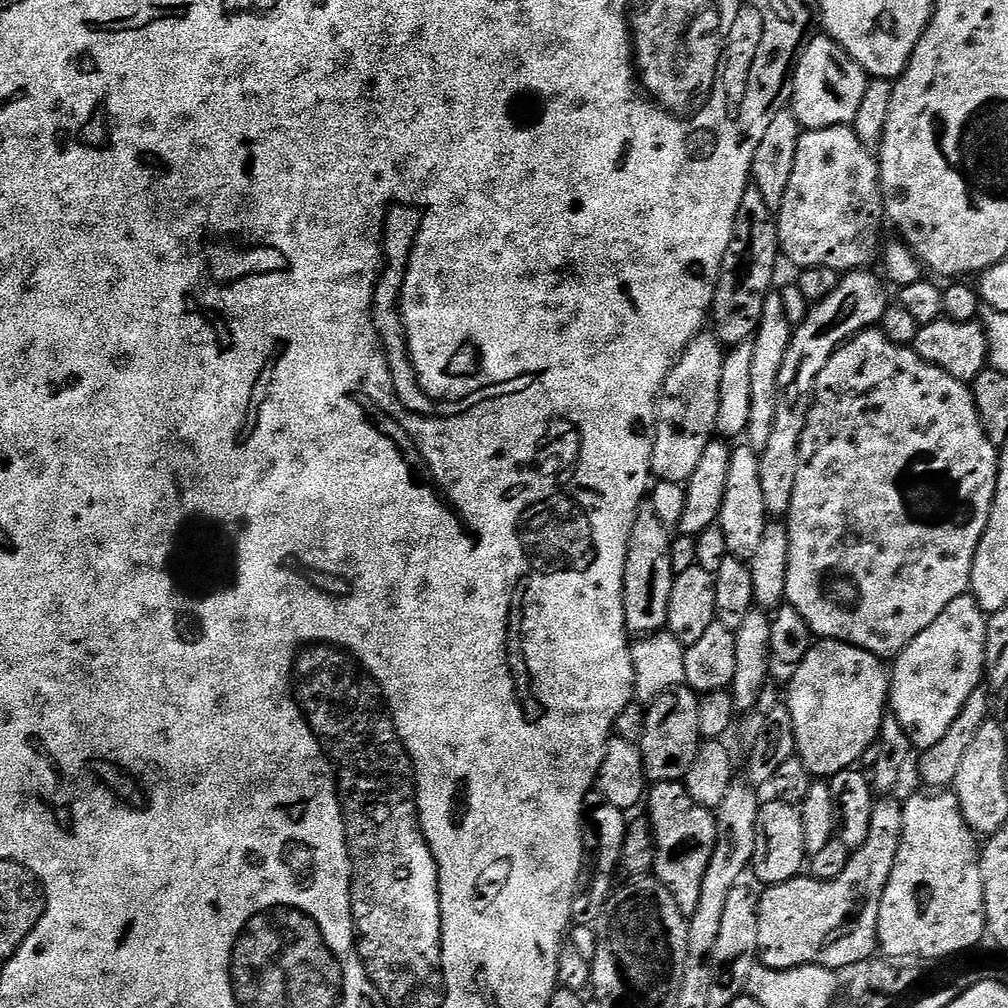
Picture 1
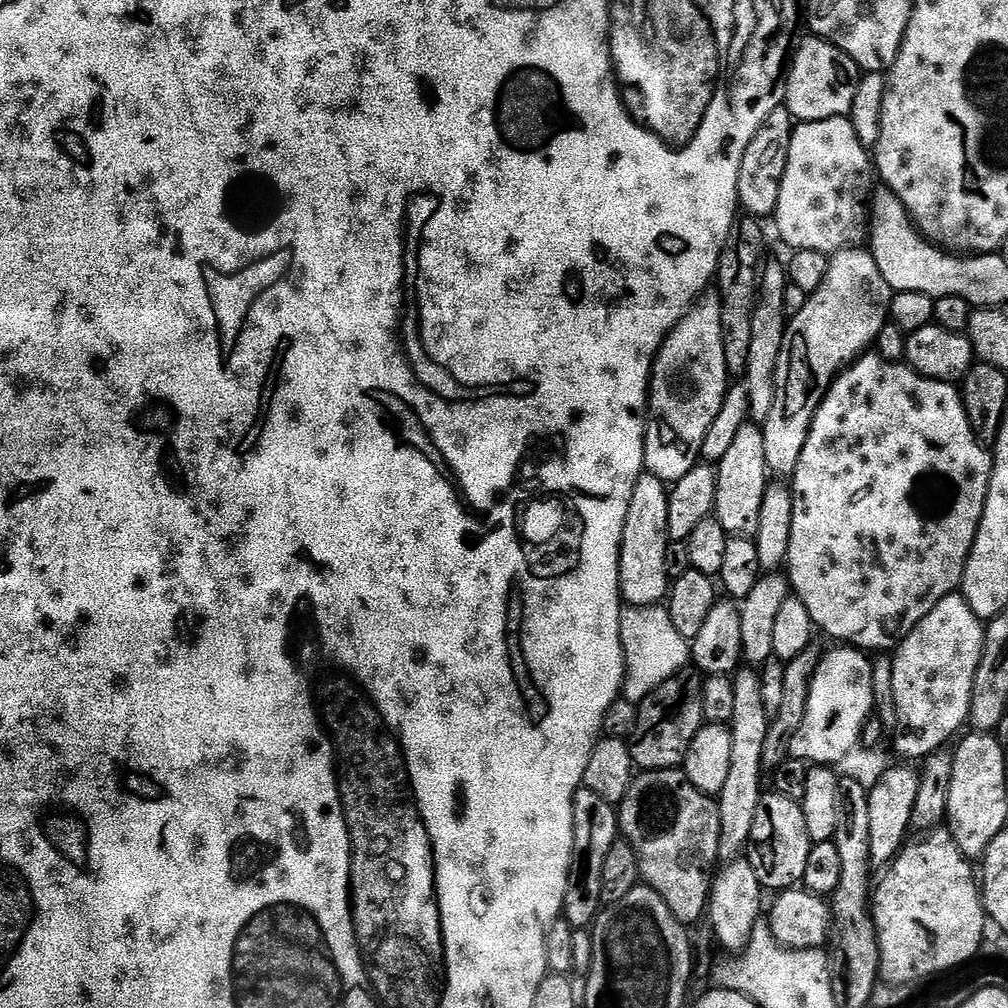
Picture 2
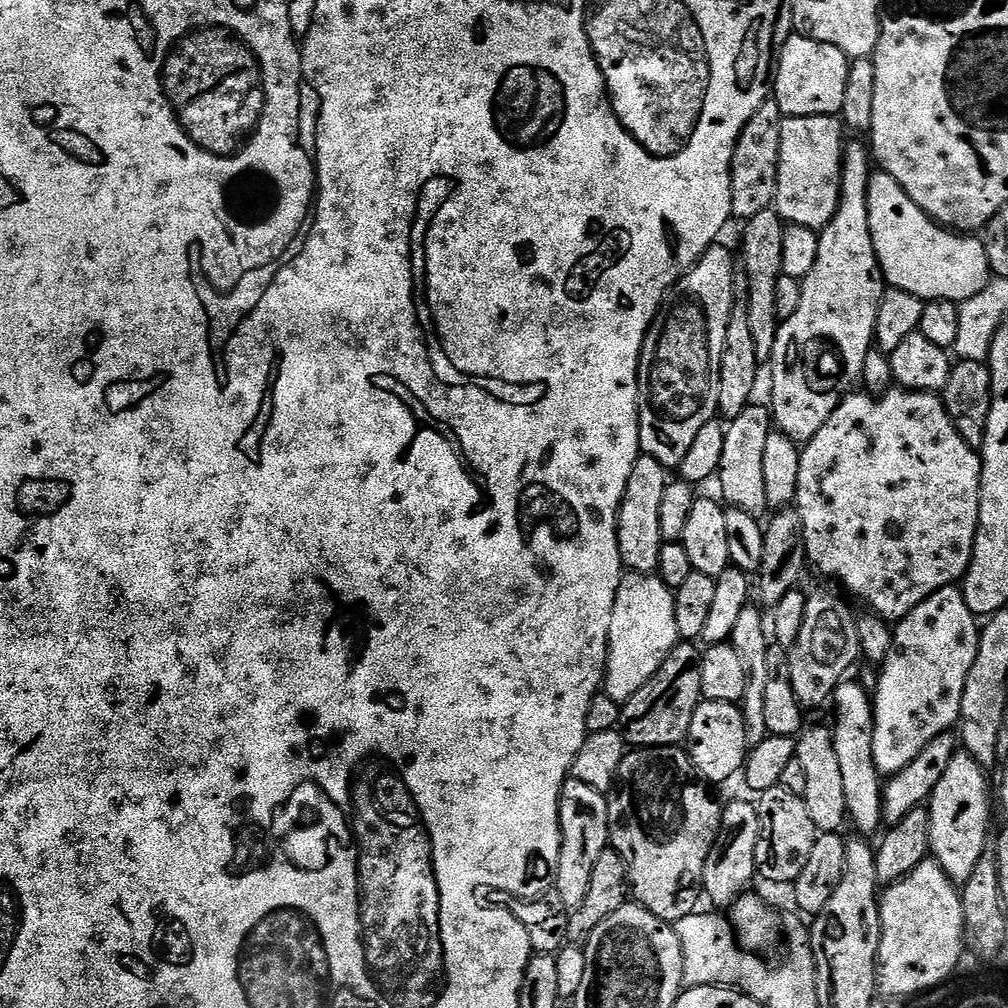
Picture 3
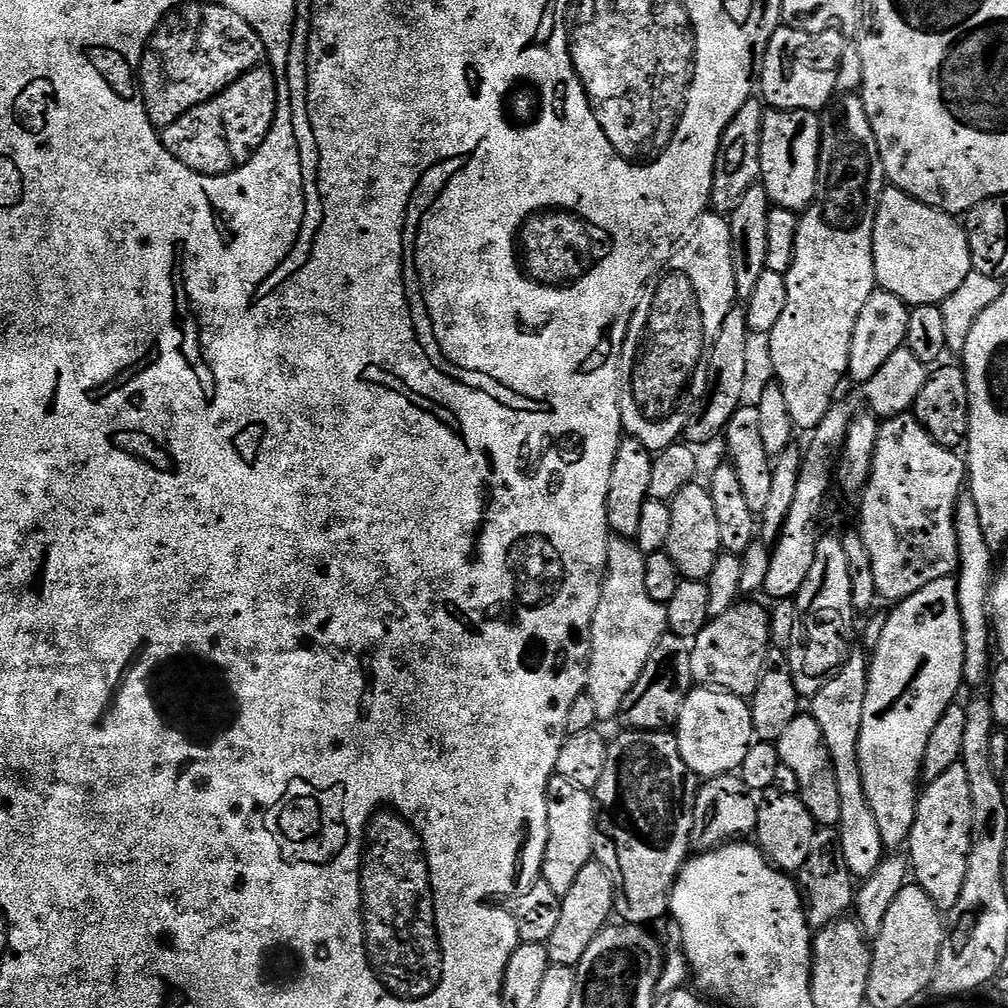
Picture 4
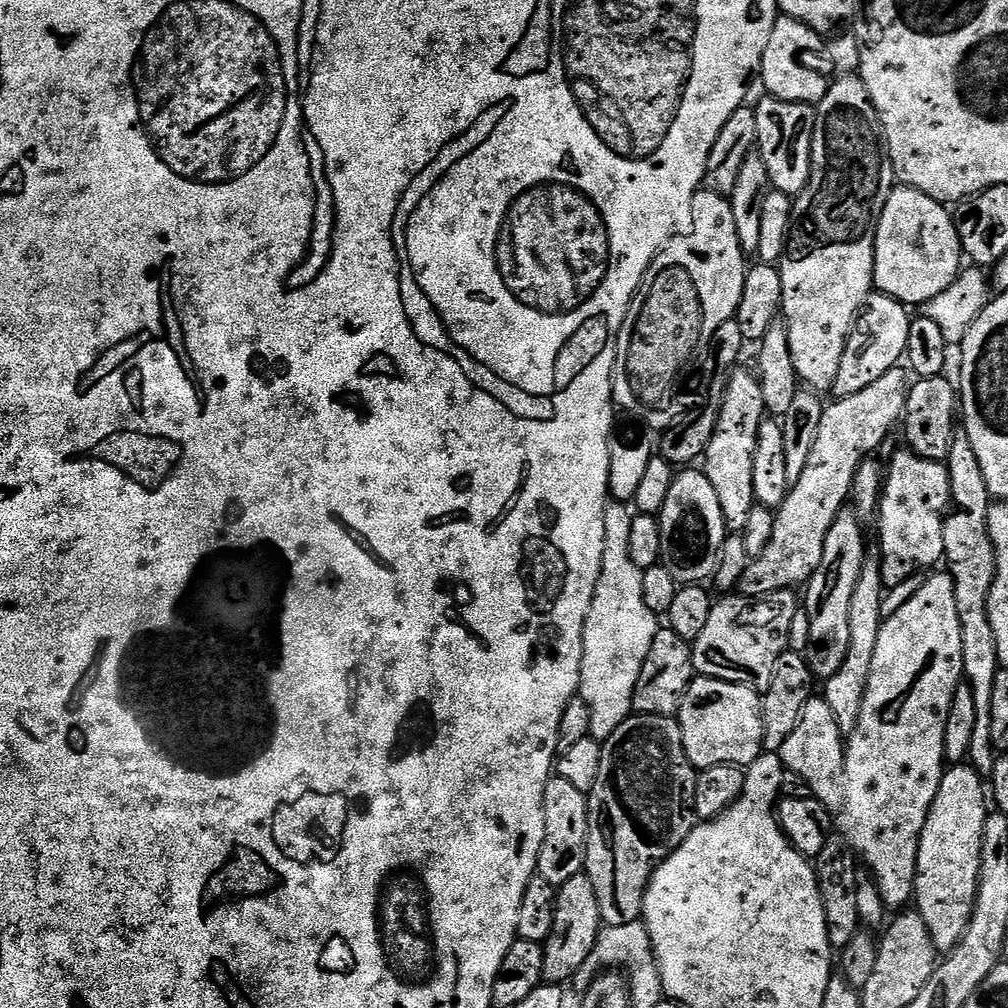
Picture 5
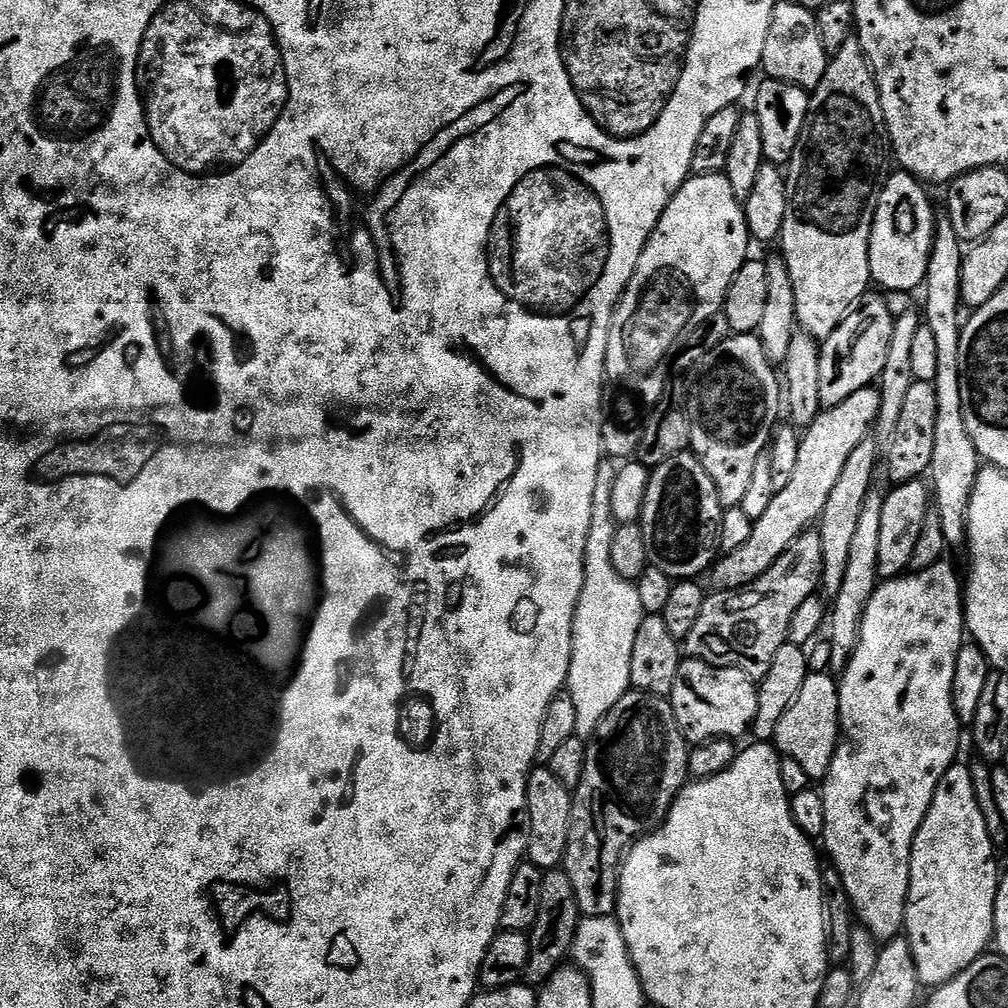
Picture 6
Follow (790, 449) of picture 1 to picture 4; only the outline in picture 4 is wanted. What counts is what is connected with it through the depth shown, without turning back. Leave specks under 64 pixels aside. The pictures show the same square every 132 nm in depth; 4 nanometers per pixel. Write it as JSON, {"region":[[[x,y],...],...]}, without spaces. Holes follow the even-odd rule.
{"region":[[[844,94],[833,99],[832,103],[823,109],[820,122],[820,186],[816,194],[816,202],[811,204],[800,216],[794,262],[790,266],[790,270],[784,273],[786,278],[786,310],[782,313],[782,318],[778,318],[778,326],[774,326],[774,330],[766,340],[766,343],[768,343],[768,356],[772,359],[773,370],[776,371],[775,383],[779,384],[780,389],[786,394],[786,402],[790,406],[790,416],[793,425],[797,429],[808,428],[808,430],[815,430],[819,426],[822,418],[826,418],[826,414],[837,399],[836,387],[839,386],[840,379],[845,379],[848,376],[850,346],[854,338],[858,314],[862,314],[862,306],[866,306],[866,302],[878,288],[876,271],[874,270],[874,222],[876,221],[878,206],[885,187],[884,163],[878,150],[878,138],[874,138],[870,118],[866,118],[866,106],[860,101],[859,95],[856,94]]]}

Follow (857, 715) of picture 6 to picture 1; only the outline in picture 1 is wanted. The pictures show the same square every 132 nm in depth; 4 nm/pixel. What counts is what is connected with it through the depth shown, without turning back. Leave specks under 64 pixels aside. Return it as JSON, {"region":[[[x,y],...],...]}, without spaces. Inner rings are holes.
{"region":[[[965,594],[954,598],[914,642],[907,644],[900,655],[895,657],[893,668],[890,668],[890,712],[896,721],[906,730],[908,740],[913,749],[923,750],[936,745],[950,730],[954,718],[958,718],[958,710],[966,706],[966,698],[981,687],[984,680],[984,655],[986,654],[986,626],[988,616],[978,606],[975,596]]]}

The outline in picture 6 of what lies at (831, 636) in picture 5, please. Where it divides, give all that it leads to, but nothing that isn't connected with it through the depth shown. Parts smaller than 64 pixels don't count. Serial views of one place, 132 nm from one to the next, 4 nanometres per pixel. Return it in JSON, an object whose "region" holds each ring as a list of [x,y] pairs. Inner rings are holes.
{"region":[[[872,438],[864,439],[847,459],[846,466],[843,467],[842,474],[839,475],[838,482],[834,485],[834,490],[830,490],[830,498],[826,501],[825,510],[820,515],[818,521],[818,531],[822,538],[822,578],[820,583],[823,591],[829,597],[836,597],[839,588],[842,587],[842,577],[846,574],[850,546],[858,527],[858,517],[862,514],[866,494],[872,489],[872,485],[877,479],[876,463],[879,460],[881,463],[882,452],[877,441]]]}

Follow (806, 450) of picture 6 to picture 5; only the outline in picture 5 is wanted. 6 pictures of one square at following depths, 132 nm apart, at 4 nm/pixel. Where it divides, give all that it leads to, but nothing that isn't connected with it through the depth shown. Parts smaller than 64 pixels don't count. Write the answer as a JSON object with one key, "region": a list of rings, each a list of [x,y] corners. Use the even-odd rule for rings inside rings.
{"region":[[[897,366],[886,370],[878,382],[870,382],[866,390],[858,390],[858,394],[839,397],[836,401],[829,403],[823,412],[821,425],[818,426],[818,435],[810,450],[809,461],[806,462],[806,470],[802,470],[802,478],[791,485],[788,496],[778,508],[774,524],[774,534],[770,534],[766,550],[762,550],[759,556],[749,559],[746,572],[742,574],[738,585],[741,596],[765,596],[771,592],[777,592],[783,588],[796,590],[807,585],[808,579],[818,570],[818,562],[822,562],[822,546],[826,542],[828,527],[832,520],[842,510],[840,504],[849,499],[854,474],[858,470],[861,460],[871,455],[882,442],[888,432],[901,421],[904,408],[908,401],[908,389],[910,387],[909,373],[903,367]]]}

